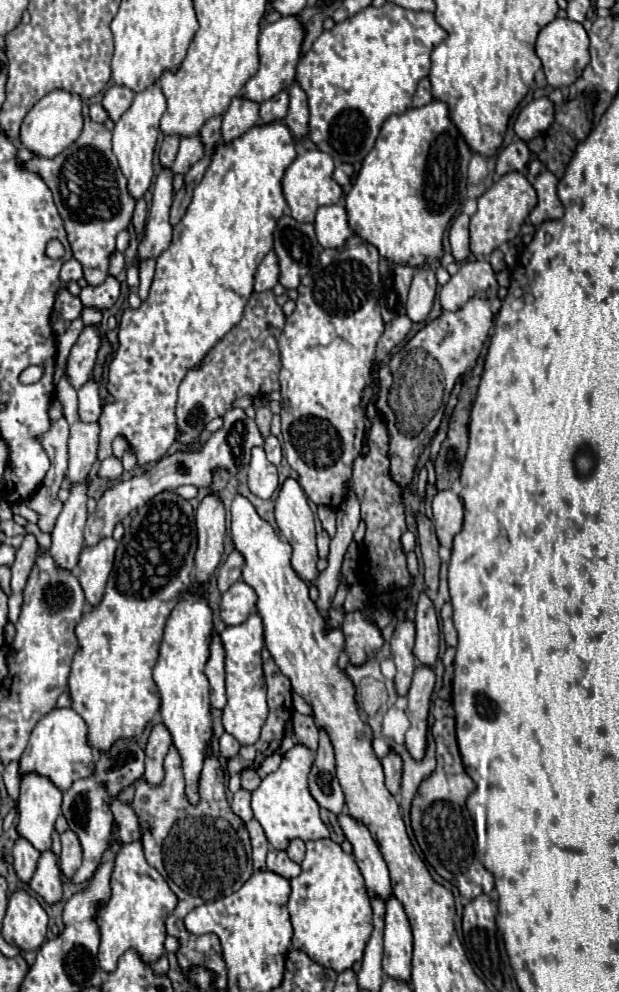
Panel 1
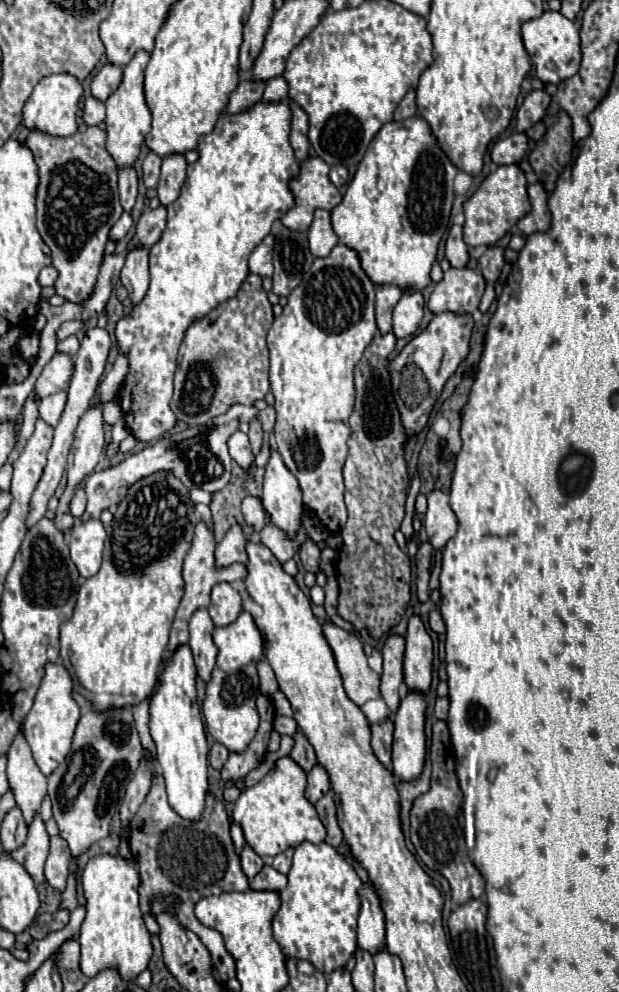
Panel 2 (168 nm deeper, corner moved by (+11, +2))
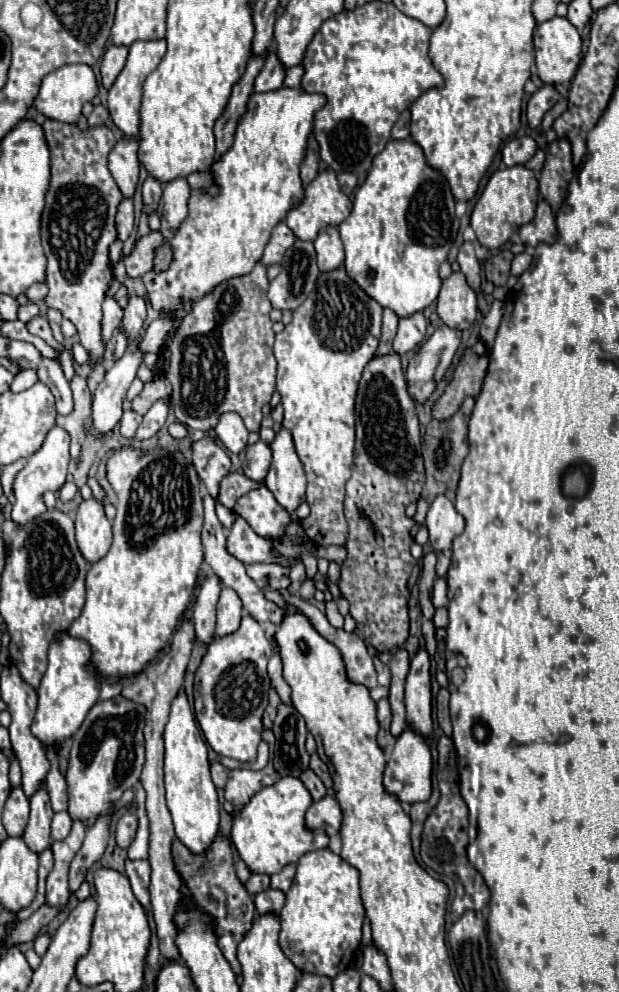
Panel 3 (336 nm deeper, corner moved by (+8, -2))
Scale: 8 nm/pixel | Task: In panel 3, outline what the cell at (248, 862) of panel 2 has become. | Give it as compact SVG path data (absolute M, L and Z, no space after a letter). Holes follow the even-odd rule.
M252 873L250 879L248 879L248 883L246 883L246 891L254 897L256 893L266 891L268 885L270 885L270 877L268 875L256 875L256 873Z

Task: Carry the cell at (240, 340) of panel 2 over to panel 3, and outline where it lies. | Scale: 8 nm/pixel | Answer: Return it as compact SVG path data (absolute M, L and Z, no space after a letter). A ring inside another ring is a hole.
M258 263L248 275L226 279L224 283L218 283L208 295L194 301L190 311L178 325L176 335L168 343L170 367L166 371L166 377L174 389L170 405L174 409L176 419L186 427L210 431L214 429L222 413L236 411L242 417L248 431L256 433L260 431L262 405L270 403L270 397L276 389L276 359L272 353L274 331L270 321L272 305L268 303L266 293L268 293L266 267Z

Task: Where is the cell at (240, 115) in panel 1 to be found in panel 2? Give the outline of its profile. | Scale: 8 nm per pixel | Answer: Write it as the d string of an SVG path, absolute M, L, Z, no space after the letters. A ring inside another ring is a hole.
M243 81L239 83L239 87L229 95L229 105L227 105L227 113L235 115L241 111L247 111L249 107L253 107L255 103L261 101L265 83L255 83L255 81Z

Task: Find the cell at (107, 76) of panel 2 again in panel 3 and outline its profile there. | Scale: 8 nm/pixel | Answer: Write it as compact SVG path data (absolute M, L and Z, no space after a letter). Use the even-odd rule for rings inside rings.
M110 45L104 53L102 65L100 65L100 75L102 75L102 85L106 89L112 87L112 83L116 81L116 77L120 75L124 63L128 57L128 47L124 45Z

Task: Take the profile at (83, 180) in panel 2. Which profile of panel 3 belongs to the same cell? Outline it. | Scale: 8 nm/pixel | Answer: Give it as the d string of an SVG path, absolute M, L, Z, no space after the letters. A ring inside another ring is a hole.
M48 119L42 127L52 159L52 179L42 211L42 247L48 259L48 295L44 303L74 323L90 363L98 365L106 351L100 335L102 301L114 279L108 247L116 241L114 215L122 201L120 189L108 171L108 153L116 145L116 133L106 125L82 131L78 125L54 119Z

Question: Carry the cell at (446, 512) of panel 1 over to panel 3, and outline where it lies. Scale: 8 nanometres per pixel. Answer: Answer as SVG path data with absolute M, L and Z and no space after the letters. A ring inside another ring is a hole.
M438 495L426 515L426 527L430 531L430 543L436 551L452 547L454 537L464 531L464 517L456 511L454 503L444 495Z

